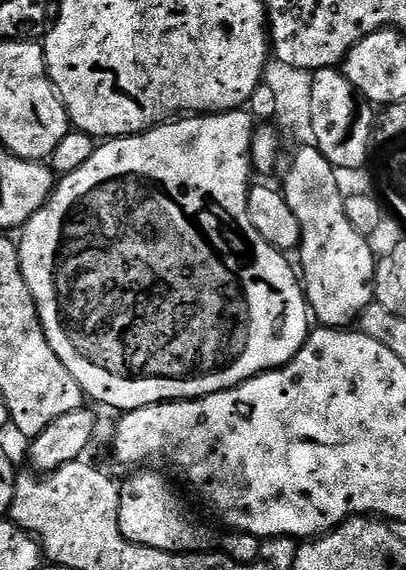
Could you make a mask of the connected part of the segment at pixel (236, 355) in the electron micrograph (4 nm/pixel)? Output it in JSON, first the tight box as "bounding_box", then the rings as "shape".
{"bounding_box":[17,110,309,413],"shape":[[[247,110],[191,114],[186,118],[175,118],[170,122],[164,122],[156,127],[149,128],[147,131],[139,133],[138,136],[121,136],[108,139],[96,147],[93,158],[89,158],[89,162],[85,162],[85,166],[81,166],[81,170],[73,170],[73,174],[62,177],[56,183],[55,190],[51,193],[47,203],[41,206],[41,210],[37,210],[37,214],[33,214],[33,218],[29,218],[29,222],[24,224],[18,233],[17,243],[19,246],[21,274],[33,294],[33,302],[39,311],[39,321],[45,330],[45,338],[49,342],[49,346],[53,346],[53,354],[57,354],[57,358],[61,358],[61,362],[65,362],[65,370],[69,370],[69,374],[73,374],[73,378],[77,378],[77,382],[90,399],[92,396],[97,403],[104,404],[107,408],[116,408],[116,413],[132,412],[150,404],[166,404],[177,400],[198,400],[214,392],[223,392],[226,388],[237,388],[240,384],[251,380],[254,376],[259,376],[262,372],[270,372],[272,368],[281,368],[284,364],[288,364],[299,353],[303,343],[307,341],[309,335],[309,327],[307,328],[309,309],[307,307],[307,297],[303,294],[300,277],[297,275],[292,261],[290,264],[287,261],[290,259],[284,253],[279,252],[273,246],[269,246],[269,242],[265,242],[265,238],[261,238],[261,234],[257,234],[257,230],[253,230],[253,222],[249,222],[247,189],[253,180],[251,166],[253,123],[251,124],[251,120],[253,121],[252,113]]]}

